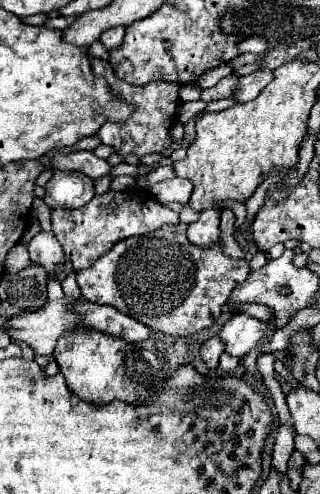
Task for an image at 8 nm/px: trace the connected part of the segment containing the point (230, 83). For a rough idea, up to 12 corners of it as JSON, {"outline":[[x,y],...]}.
{"outline":[[237,73],[221,79],[215,87],[201,91],[205,103],[229,99],[237,93]]}

